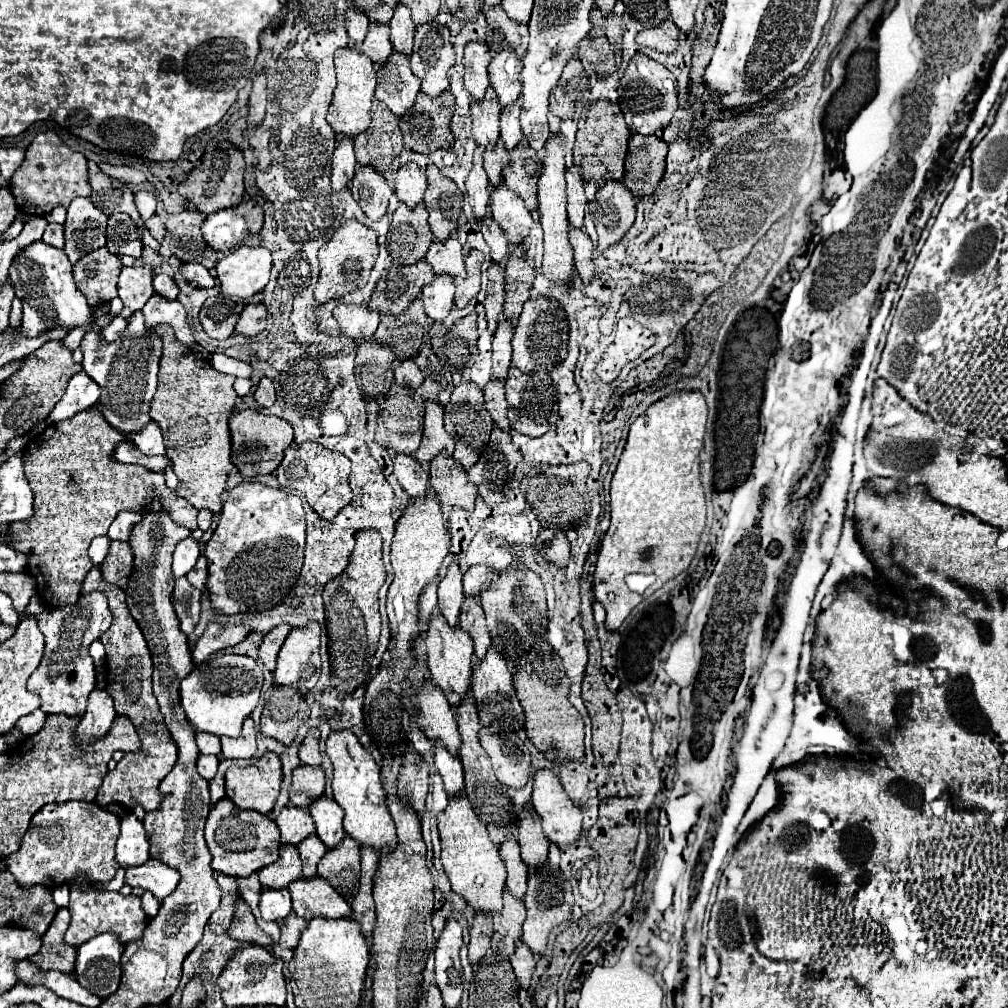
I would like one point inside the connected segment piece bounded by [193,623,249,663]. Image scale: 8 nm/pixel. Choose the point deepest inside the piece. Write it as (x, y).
(217, 637)

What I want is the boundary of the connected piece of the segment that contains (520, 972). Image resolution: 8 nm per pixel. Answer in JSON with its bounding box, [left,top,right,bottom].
[511,941,537,989]

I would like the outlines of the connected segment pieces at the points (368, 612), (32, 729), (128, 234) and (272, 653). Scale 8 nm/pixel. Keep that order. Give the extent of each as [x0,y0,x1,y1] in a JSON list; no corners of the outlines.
[[323,531,385,699],[17,709,47,735],[105,213,143,259],[259,625,291,671]]

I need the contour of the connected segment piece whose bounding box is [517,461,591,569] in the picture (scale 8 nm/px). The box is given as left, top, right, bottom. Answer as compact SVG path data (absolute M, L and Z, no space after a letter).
M571 463L571 465L557 465L557 467L531 467L529 473L519 479L519 489L531 509L537 513L537 519L541 523L541 533L537 537L537 549L543 553L543 557L557 565L565 567L570 559L571 545L565 537L567 529L579 527L587 519L589 513L589 493L585 487L587 481L587 463Z

